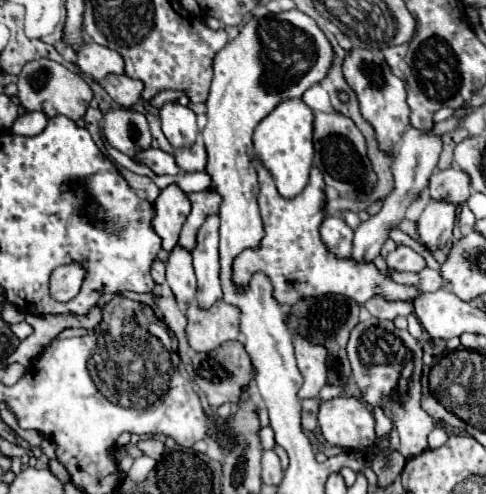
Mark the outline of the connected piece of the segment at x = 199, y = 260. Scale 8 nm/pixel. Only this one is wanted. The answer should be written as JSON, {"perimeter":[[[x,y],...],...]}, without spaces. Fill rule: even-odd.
{"perimeter":[[[210,214],[200,226],[192,258],[198,278],[196,302],[200,308],[210,308],[216,300],[222,298],[218,264],[218,214]]]}

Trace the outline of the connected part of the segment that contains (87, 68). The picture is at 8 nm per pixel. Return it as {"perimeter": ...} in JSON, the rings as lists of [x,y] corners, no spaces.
{"perimeter":[[[86,42],[76,52],[76,66],[80,72],[90,74],[94,80],[102,80],[106,74],[124,74],[124,60],[116,50]]]}

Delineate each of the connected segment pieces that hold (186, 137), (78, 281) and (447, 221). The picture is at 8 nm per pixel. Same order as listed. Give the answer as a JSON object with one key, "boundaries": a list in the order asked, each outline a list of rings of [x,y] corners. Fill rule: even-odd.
{"boundaries":[[[[166,102],[160,108],[160,122],[164,136],[174,148],[190,146],[198,134],[196,114],[190,108],[180,106],[178,102]]],[[[80,262],[58,266],[50,276],[50,296],[76,296],[84,278],[86,270]]],[[[430,198],[422,216],[418,218],[420,242],[428,250],[444,246],[448,240],[452,240],[454,218],[456,206],[452,206],[452,202],[436,202],[436,198]]]]}

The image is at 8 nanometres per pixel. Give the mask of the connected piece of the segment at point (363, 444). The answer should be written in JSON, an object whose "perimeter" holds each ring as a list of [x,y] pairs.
{"perimeter":[[[340,396],[324,402],[318,412],[318,424],[322,430],[324,440],[330,446],[340,446],[342,450],[366,450],[366,452],[380,452],[390,446],[388,438],[380,438],[374,430],[374,416],[370,408],[354,396]]]}

